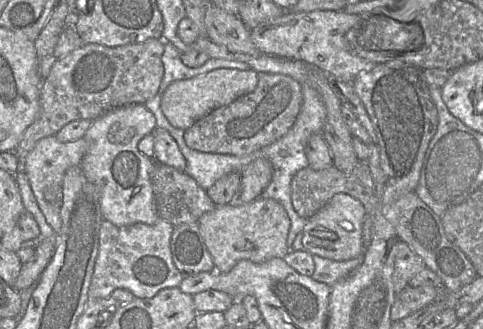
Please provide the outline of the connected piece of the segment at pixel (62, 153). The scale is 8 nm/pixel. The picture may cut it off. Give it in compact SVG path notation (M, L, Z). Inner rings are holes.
M48 136L39 140L35 147L21 160L21 169L27 175L38 206L46 221L59 235L62 226L60 206L49 203L44 197L44 190L50 185L61 185L65 173L74 166L80 166L87 151L84 138L62 143L55 136Z

